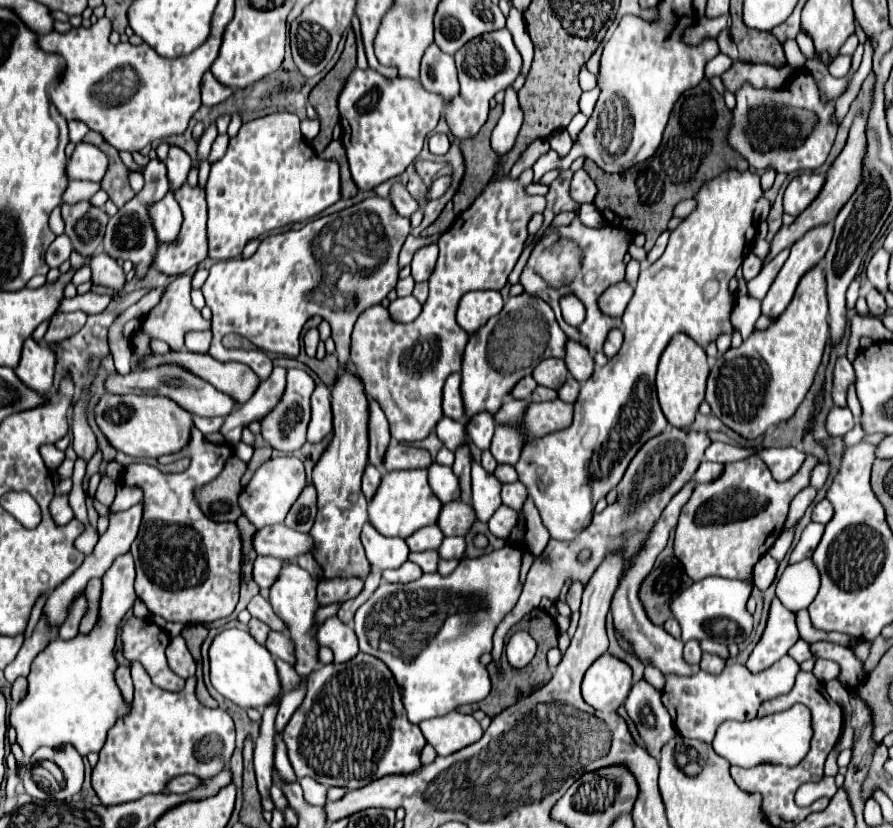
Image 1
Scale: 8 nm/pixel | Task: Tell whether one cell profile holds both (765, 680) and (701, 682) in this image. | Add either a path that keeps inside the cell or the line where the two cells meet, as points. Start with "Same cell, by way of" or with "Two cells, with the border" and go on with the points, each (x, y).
Same cell, by way of (733, 692)

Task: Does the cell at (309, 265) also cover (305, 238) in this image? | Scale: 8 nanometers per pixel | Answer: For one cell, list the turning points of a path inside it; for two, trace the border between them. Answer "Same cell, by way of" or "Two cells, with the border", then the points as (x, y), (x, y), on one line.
Same cell, by way of (303, 252)

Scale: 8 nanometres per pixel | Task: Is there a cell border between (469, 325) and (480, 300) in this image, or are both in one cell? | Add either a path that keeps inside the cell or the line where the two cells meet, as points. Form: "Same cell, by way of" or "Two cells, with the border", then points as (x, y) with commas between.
Same cell, by way of (474, 315), (476, 305)

